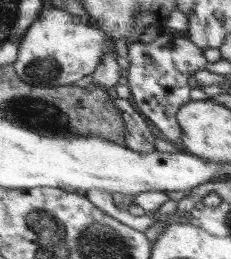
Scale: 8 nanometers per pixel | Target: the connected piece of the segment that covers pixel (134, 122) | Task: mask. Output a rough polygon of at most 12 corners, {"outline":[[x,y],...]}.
{"outline":[[113,99],[128,127],[125,145],[141,154],[155,152],[155,136],[127,99]]}

